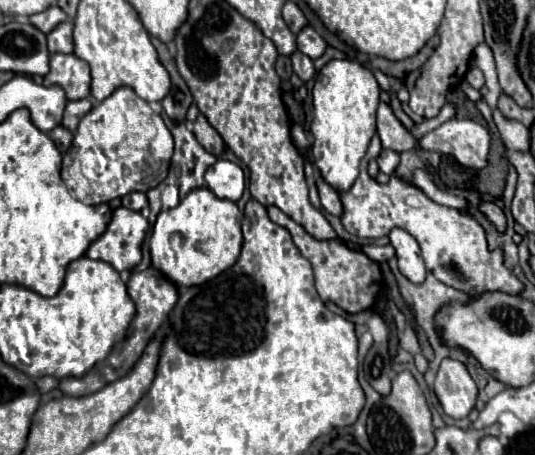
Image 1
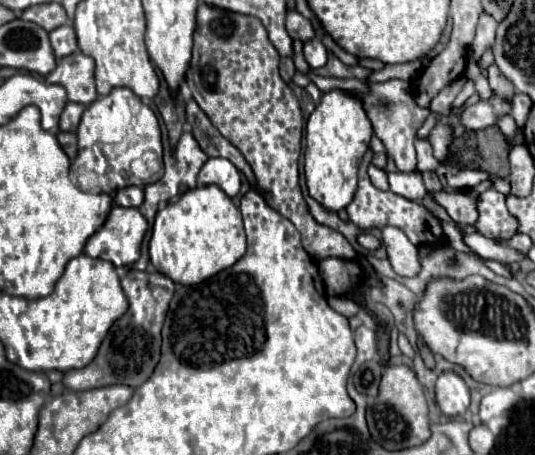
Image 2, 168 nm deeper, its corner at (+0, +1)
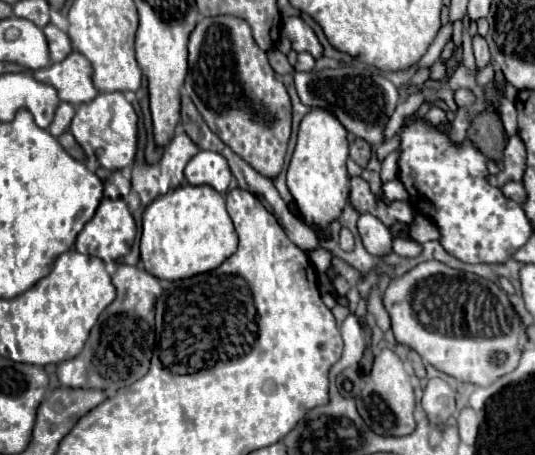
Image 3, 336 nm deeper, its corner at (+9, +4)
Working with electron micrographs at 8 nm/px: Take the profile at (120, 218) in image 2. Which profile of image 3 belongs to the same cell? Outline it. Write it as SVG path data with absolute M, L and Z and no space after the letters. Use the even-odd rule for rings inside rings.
M103 198L95 216L85 224L85 228L79 232L77 236L77 242L75 242L75 248L77 252L81 254L91 254L91 256L97 256L105 262L105 268L108 274L112 276L117 271L119 258L123 258L129 250L131 250L131 244L135 240L135 234L137 234L137 226L135 226L135 220L129 208L127 208L127 202L123 198L117 198L117 200L111 200L111 198ZM108 262L115 262L116 269L111 270L111 265Z

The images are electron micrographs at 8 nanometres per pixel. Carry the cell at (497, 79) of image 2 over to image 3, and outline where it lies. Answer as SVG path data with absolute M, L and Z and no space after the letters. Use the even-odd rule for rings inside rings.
M481 36L473 38L473 52L475 52L475 60L477 60L477 68L483 70L489 62L491 62L491 54L489 54L489 46Z

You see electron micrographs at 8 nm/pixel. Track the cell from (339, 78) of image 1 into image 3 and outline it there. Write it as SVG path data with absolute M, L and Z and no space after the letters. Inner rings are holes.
M311 108L299 126L297 146L287 168L287 186L295 198L297 210L309 226L329 226L331 220L339 218L349 196L349 174L347 162L349 142L345 126L325 108Z

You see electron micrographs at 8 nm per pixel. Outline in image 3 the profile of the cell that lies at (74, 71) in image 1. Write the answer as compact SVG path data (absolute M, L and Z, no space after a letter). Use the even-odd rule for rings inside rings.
M71 52L65 60L49 64L47 68L35 70L33 78L45 84L51 84L63 102L69 102L75 106L75 104L89 102L93 100L93 96L99 94L93 86L91 74L93 74L93 68L89 60L79 52Z

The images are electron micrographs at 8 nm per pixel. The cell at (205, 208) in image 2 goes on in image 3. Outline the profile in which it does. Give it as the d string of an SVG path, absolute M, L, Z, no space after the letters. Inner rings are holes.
M183 184L155 198L143 212L140 259L159 280L183 280L209 272L237 250L237 232L225 208L225 198L209 186Z

